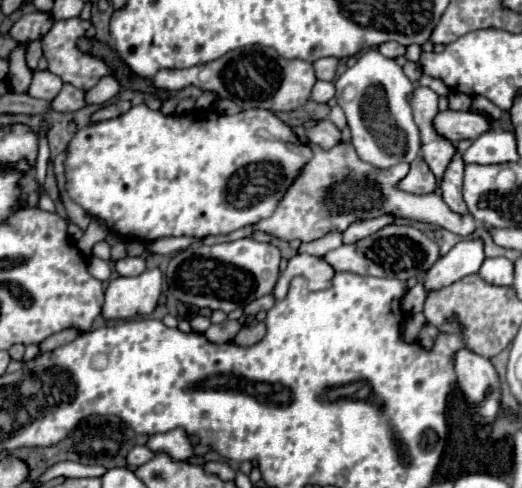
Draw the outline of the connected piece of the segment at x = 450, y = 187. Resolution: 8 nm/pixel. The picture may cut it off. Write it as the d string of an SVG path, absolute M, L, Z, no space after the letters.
M456 154L442 180L442 198L448 204L448 208L452 208L452 212L468 214L468 208L464 208L464 198L462 198L462 174L464 174L464 162L460 154Z

